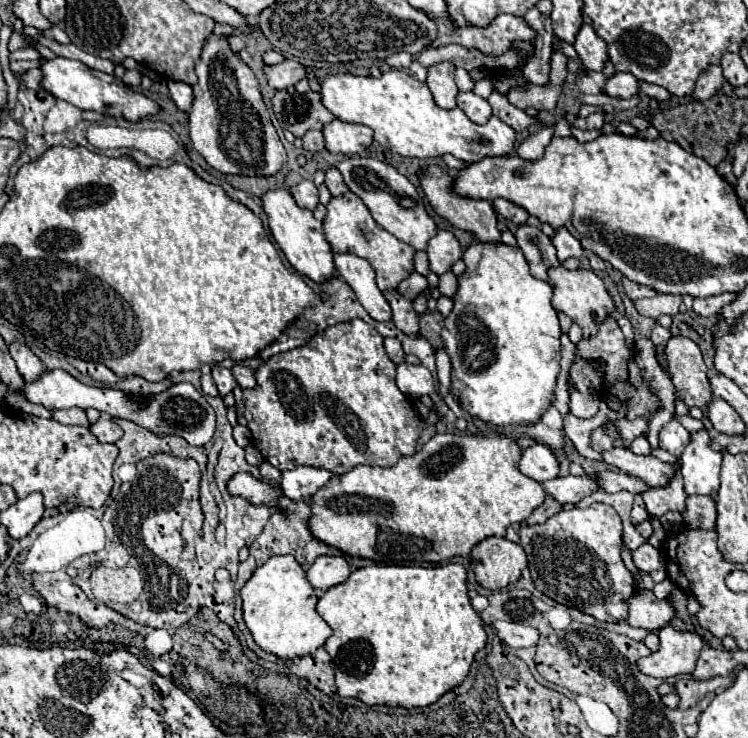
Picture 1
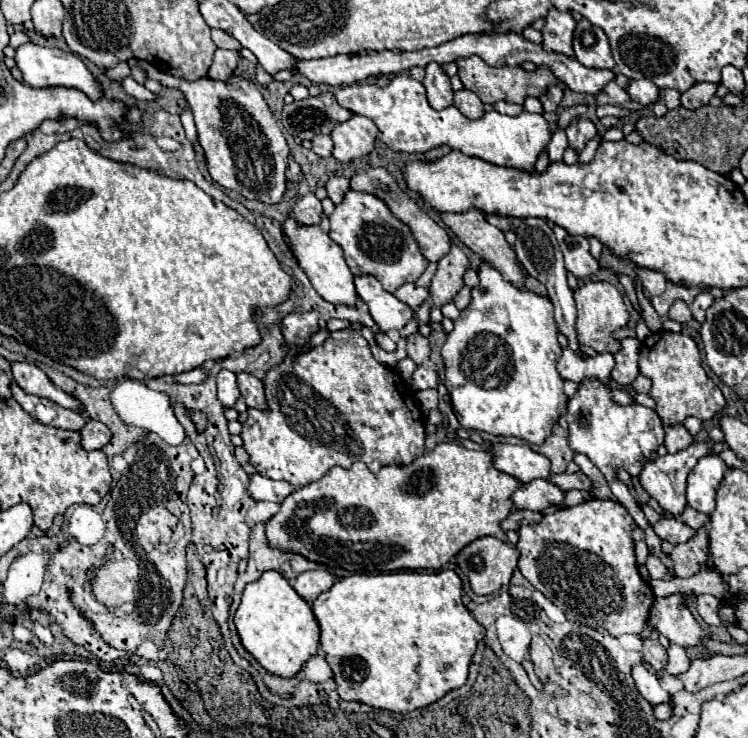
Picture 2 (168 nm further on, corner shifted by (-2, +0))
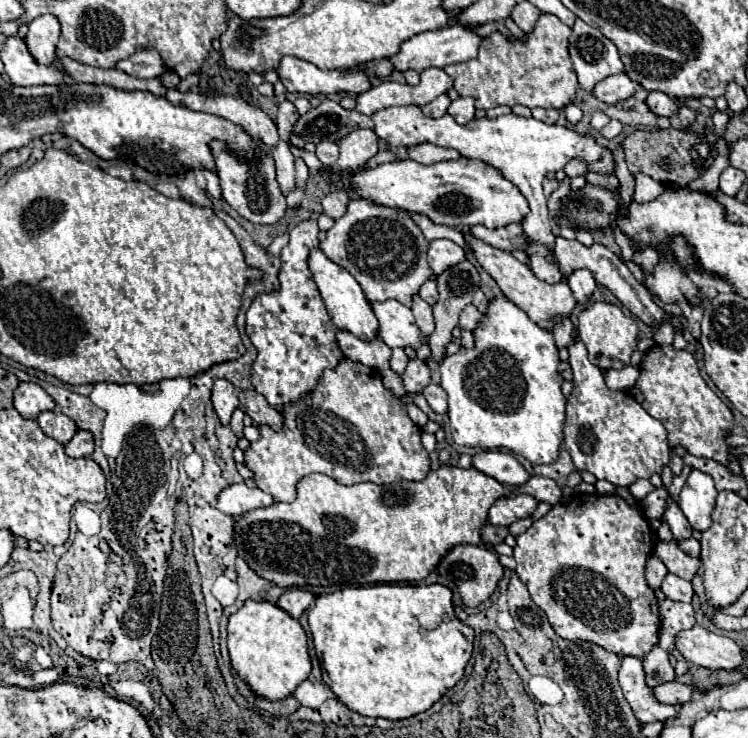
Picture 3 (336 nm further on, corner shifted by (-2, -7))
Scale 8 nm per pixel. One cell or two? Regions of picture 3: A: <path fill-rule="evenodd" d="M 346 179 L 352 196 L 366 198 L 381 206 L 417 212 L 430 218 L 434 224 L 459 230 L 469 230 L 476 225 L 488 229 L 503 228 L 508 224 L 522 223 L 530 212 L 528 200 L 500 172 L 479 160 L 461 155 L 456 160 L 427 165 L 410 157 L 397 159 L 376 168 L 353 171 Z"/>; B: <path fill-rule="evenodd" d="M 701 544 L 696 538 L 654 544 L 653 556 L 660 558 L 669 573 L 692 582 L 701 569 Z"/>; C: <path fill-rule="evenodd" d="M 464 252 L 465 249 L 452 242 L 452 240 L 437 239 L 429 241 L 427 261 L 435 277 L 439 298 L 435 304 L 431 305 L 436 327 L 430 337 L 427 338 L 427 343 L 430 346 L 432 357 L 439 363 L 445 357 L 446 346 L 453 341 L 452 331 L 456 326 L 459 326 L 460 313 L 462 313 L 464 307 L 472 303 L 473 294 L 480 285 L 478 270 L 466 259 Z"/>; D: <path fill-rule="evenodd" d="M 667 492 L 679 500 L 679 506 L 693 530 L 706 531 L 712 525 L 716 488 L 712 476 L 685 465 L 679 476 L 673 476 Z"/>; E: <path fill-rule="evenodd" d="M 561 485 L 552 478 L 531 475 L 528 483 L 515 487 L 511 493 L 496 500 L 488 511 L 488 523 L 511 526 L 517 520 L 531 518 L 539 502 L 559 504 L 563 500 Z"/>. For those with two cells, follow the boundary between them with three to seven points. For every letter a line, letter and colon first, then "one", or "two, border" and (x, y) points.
A: one
B: two, border (677, 541), (677, 545), (683, 551), (698, 557)
C: two, border (465, 259), (450, 265), (435, 277)
D: two, border (693, 469), (683, 483), (677, 498)
E: two, border (510, 493), (529, 493), (539, 501)

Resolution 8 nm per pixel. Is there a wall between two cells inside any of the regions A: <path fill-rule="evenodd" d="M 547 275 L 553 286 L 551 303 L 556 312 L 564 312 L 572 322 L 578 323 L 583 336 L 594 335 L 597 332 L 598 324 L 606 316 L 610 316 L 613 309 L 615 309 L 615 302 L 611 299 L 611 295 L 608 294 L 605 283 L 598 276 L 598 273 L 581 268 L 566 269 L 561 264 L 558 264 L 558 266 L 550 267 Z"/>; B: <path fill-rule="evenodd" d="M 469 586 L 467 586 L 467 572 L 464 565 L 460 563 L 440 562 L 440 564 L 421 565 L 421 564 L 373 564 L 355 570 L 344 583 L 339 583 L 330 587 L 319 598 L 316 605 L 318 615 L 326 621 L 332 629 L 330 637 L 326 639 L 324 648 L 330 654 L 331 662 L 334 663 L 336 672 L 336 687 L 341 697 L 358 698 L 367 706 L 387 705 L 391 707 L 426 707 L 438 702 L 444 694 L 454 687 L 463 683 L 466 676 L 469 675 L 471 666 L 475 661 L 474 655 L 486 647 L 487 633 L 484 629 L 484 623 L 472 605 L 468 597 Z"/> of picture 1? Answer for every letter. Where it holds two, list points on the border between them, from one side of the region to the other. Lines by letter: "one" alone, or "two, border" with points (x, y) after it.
A: one
B: one

